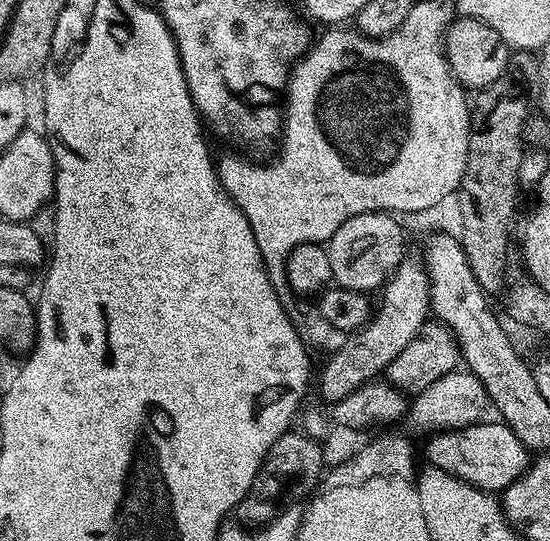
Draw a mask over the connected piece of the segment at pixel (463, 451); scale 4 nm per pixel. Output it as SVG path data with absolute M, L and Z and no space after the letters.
M481 421L470 427L433 434L433 439L428 443L427 462L480 491L503 493L528 470L530 452L526 445L522 445L522 441L518 441L514 429L510 429L507 423L495 422Z

